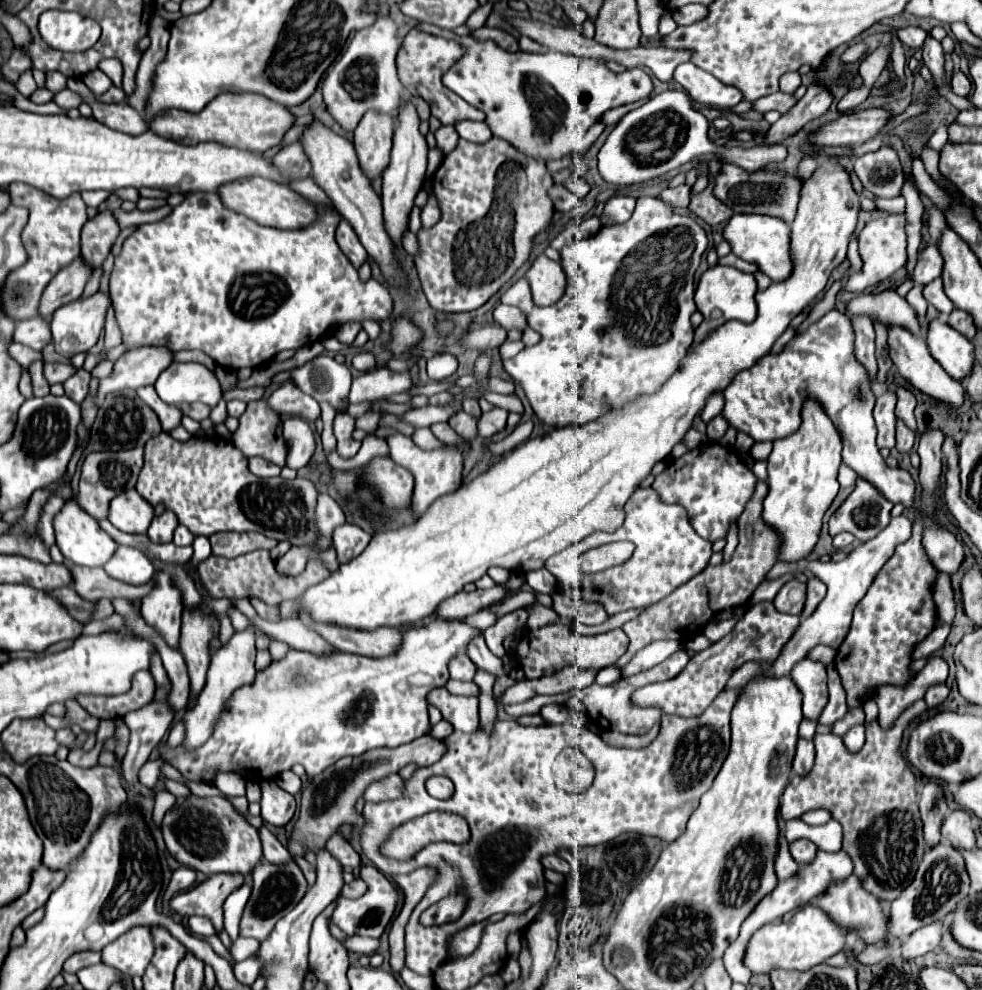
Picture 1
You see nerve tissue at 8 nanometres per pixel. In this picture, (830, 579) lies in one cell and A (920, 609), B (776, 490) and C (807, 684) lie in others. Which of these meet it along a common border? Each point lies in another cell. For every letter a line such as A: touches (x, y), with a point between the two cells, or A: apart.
A: touches (871, 583)
B: touches (792, 562)
C: touches (796, 662)

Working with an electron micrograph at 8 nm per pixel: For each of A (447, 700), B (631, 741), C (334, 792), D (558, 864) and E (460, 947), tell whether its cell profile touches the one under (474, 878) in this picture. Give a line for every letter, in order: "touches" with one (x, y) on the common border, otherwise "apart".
A: touches (467, 732)
B: touches (629, 748)
C: touches (437, 759)
D: touches (544, 856)
E: touches (458, 932)

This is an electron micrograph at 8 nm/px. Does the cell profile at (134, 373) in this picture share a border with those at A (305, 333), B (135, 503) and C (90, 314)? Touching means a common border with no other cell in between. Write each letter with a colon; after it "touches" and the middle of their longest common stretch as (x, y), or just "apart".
A: touches (152, 345)
B: apart
C: apart

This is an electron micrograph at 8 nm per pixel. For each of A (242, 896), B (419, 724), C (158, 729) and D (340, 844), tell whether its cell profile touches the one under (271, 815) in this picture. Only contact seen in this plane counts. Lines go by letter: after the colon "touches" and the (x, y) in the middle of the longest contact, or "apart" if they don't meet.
A: apart
B: touches (267, 780)
C: apart
D: apart

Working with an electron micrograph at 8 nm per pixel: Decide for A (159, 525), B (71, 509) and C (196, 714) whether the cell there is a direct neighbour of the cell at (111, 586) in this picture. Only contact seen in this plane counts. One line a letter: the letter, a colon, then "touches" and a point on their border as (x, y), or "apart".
A: apart
B: touches (84, 565)
C: apart

